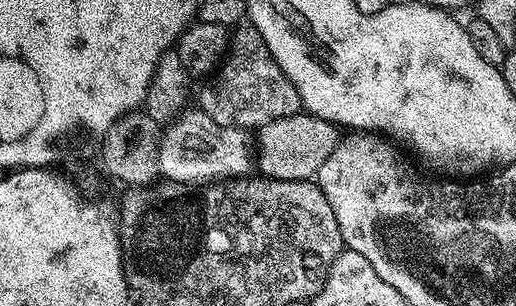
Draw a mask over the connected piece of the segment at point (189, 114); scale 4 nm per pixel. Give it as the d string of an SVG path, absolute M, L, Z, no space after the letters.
M199 108L188 109L177 121L164 127L159 168L170 182L182 182L184 186L200 188L244 178L252 171L249 170L252 166L254 169L255 146L250 131L237 126L215 124L215 120L211 120L211 116Z

